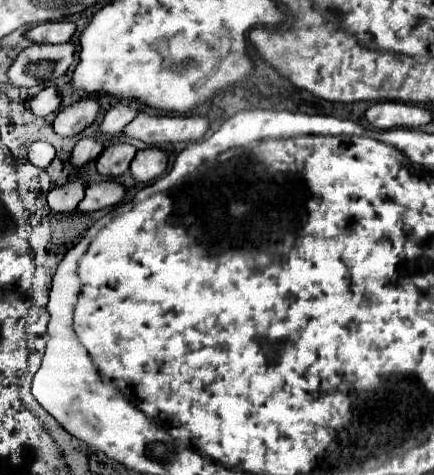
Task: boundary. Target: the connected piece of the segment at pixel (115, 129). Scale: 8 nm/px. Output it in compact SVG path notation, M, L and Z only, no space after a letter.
M117 103L117 105L113 105L105 113L105 117L101 121L101 131L103 133L109 133L109 135L117 135L117 133L123 131L123 127L131 119L135 119L135 115L137 115L137 109L135 107L127 105L127 103Z

